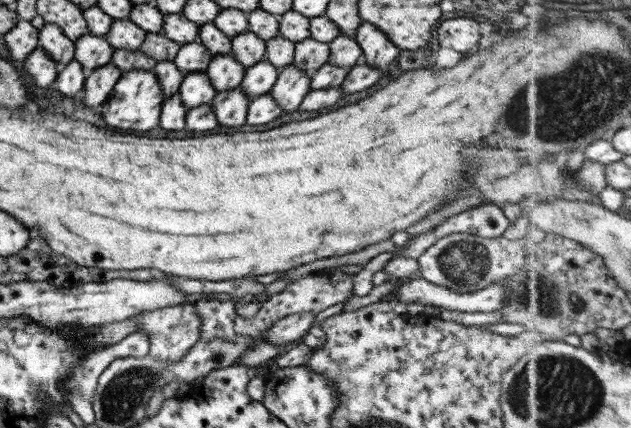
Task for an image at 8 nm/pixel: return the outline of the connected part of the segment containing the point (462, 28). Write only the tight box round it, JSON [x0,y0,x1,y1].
[436,18,480,52]

